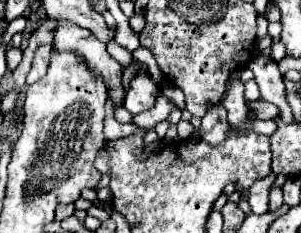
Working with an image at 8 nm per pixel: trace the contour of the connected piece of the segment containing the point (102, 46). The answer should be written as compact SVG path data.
M56 21L56 23L58 23L58 29L54 37L54 47L60 47L62 51L72 49L78 55L84 55L84 59L88 59L88 65L96 73L104 75L104 83L110 87L110 95L114 103L118 103L124 95L124 87L120 83L122 67L108 55L106 43L96 39L88 29L76 27L68 21Z

